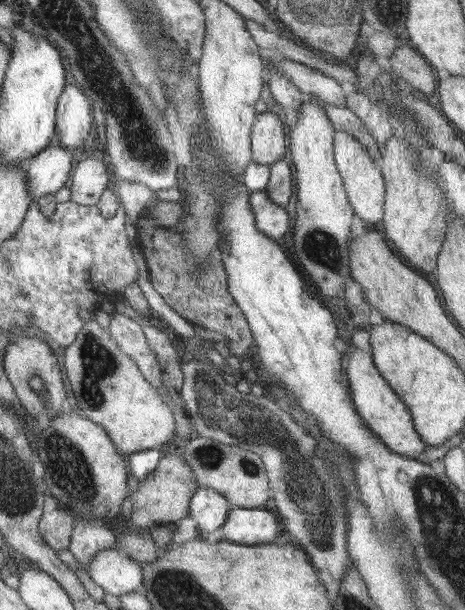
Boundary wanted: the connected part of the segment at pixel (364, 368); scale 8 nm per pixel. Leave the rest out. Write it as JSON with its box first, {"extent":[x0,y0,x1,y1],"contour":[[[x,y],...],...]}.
{"extent":[344,346,428,460],"contour":[[[352,346],[350,352],[346,352],[346,356],[344,356],[344,372],[348,374],[350,392],[354,396],[356,408],[358,408],[360,416],[366,420],[368,428],[376,436],[380,436],[380,440],[390,448],[390,452],[406,456],[410,460],[422,460],[424,450],[428,446],[422,440],[422,436],[416,432],[416,422],[414,422],[412,410],[406,406],[406,402],[400,398],[400,394],[394,392],[388,378],[384,378],[384,374],[378,370],[374,356],[366,354],[358,346]]]}

